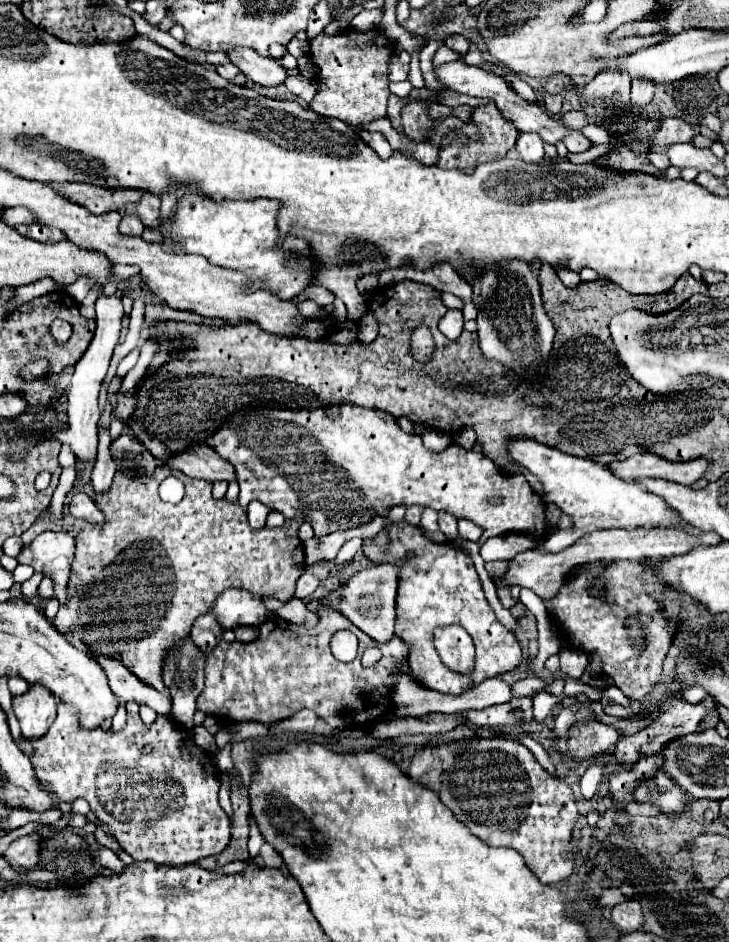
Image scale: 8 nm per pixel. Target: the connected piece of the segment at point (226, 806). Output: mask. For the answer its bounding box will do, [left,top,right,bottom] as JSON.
[219,773,233,816]

